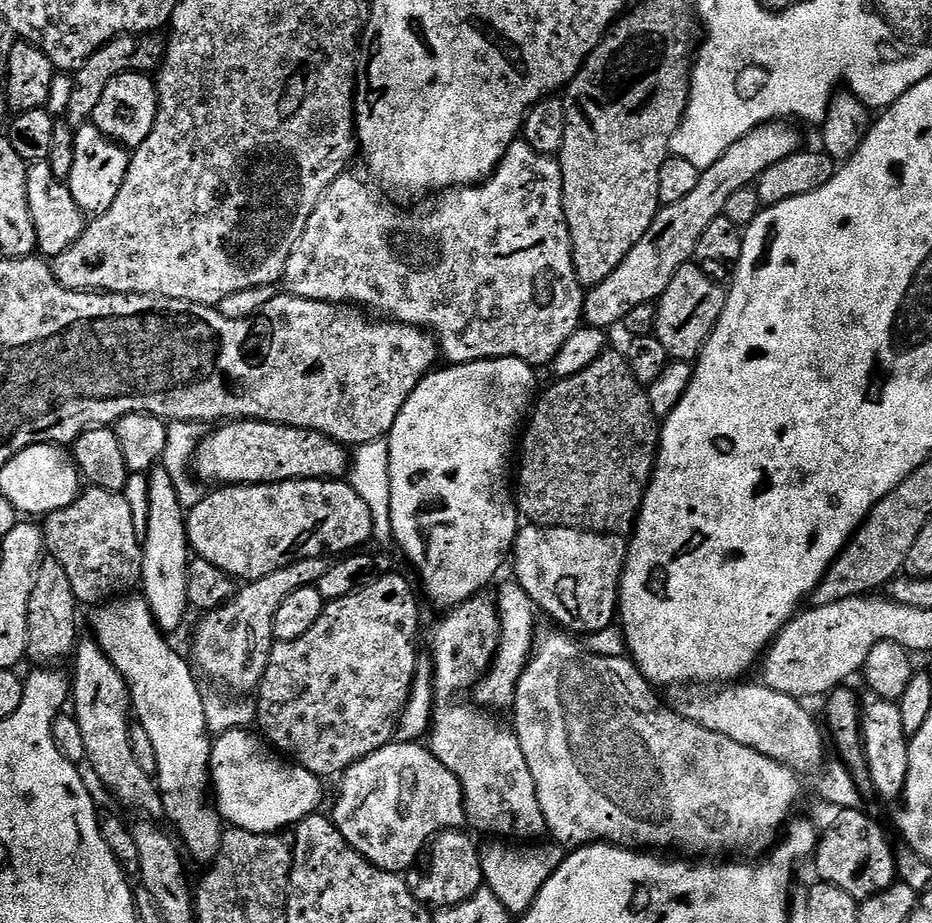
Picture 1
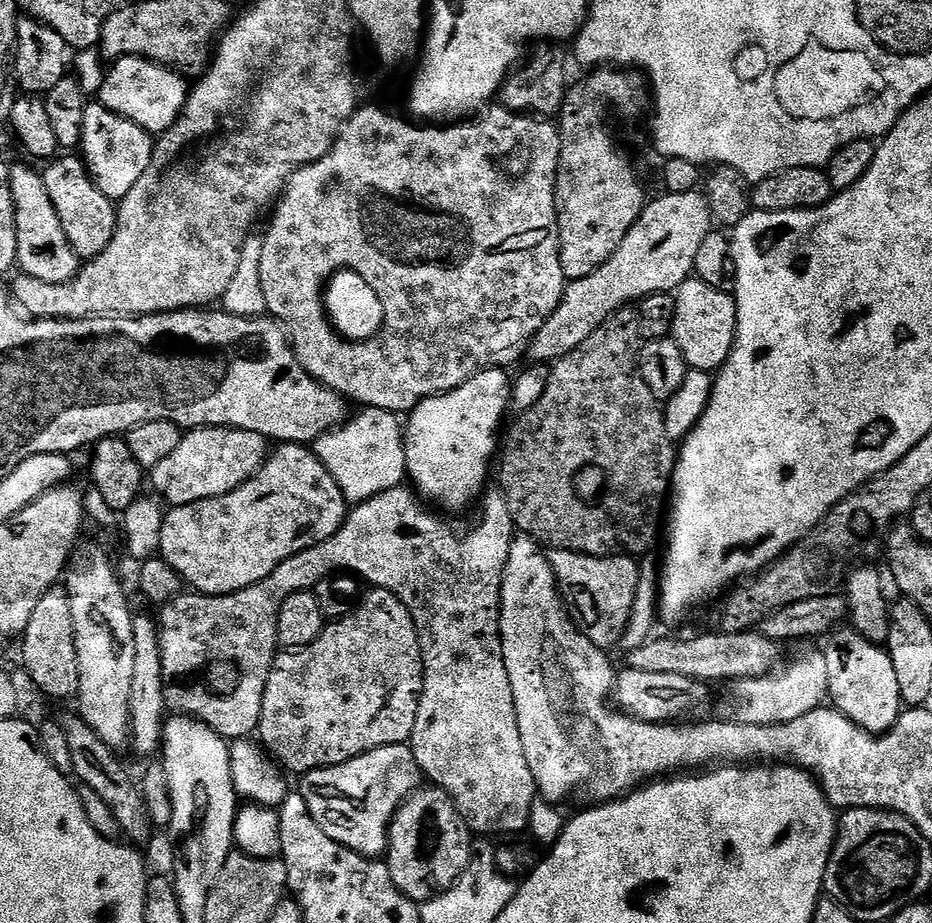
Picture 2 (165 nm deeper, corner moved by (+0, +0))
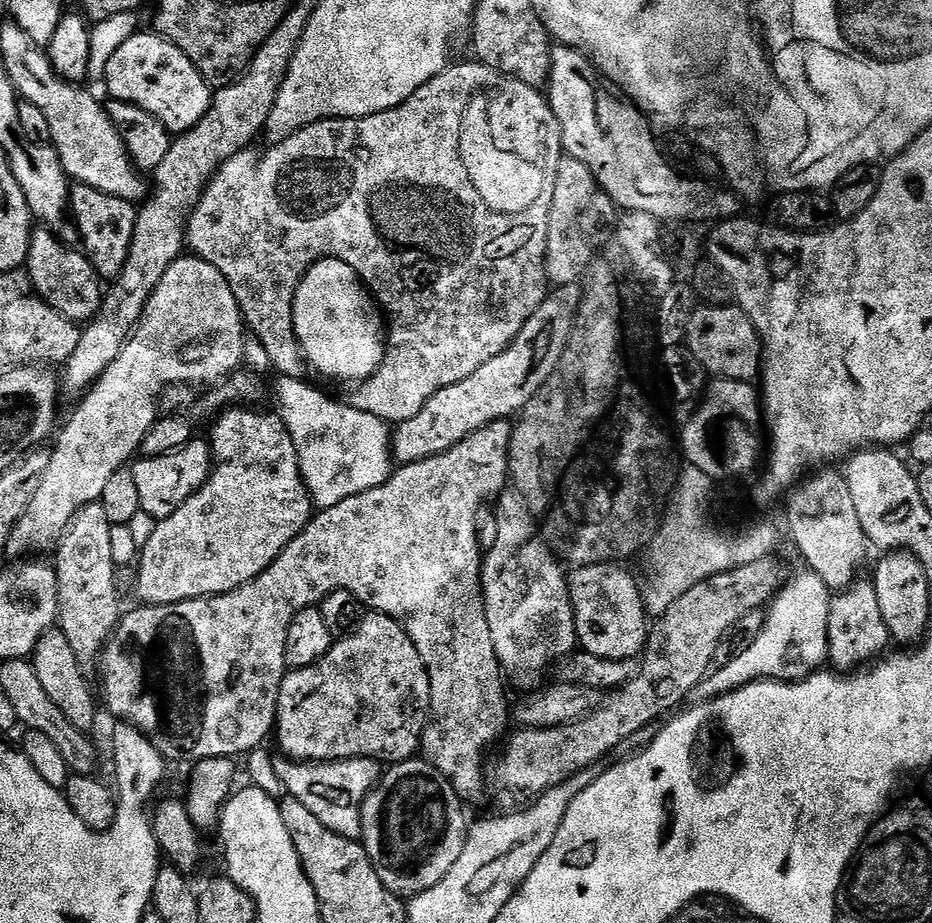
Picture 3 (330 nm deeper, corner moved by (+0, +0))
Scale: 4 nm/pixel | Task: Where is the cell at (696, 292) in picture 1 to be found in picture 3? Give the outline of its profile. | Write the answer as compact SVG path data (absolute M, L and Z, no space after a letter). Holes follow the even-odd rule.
M697 306L688 323L686 347L709 377L722 380L755 381L758 376L758 333L739 306Z

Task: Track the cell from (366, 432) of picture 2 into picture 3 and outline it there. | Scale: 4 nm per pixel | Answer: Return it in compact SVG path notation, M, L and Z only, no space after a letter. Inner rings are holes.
M280 376L277 381L276 404L280 407L278 415L294 442L304 485L308 487L312 503L317 509L338 506L338 502L346 502L346 498L354 498L354 494L366 494L366 490L374 490L388 481L394 471L392 432L382 418L374 418L374 414L366 414L352 407L351 403L339 404L338 401L331 400L326 393L311 388L307 379Z

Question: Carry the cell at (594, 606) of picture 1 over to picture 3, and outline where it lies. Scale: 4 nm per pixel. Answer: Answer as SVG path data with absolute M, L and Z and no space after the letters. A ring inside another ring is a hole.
M619 563L591 564L585 568L577 567L576 572L567 577L568 593L572 599L572 609L576 615L576 639L579 647L590 654L598 654L598 658L611 660L632 660L644 651L644 643L648 640L650 617L644 611L644 598L641 585Z

